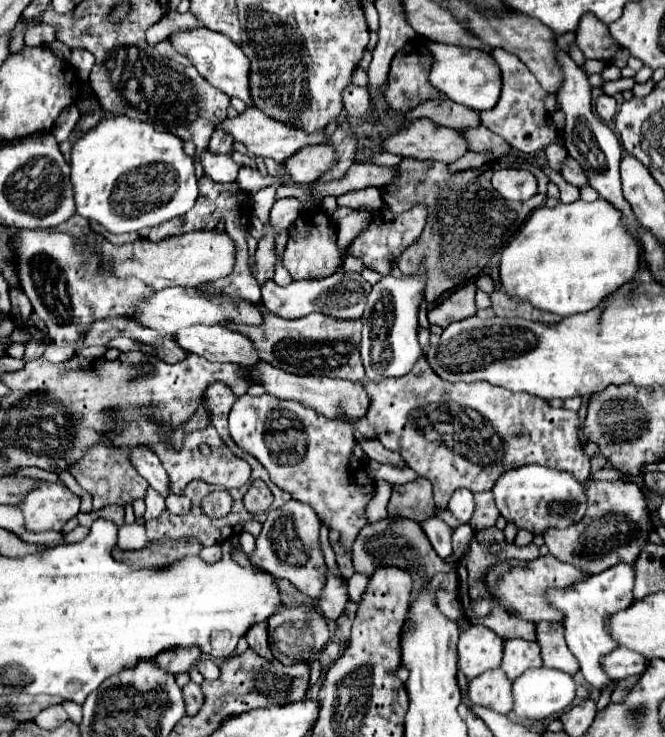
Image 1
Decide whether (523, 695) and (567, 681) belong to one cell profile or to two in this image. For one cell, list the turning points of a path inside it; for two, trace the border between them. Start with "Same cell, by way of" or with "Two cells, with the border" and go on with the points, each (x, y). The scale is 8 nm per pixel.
Same cell, by way of (543, 691)

